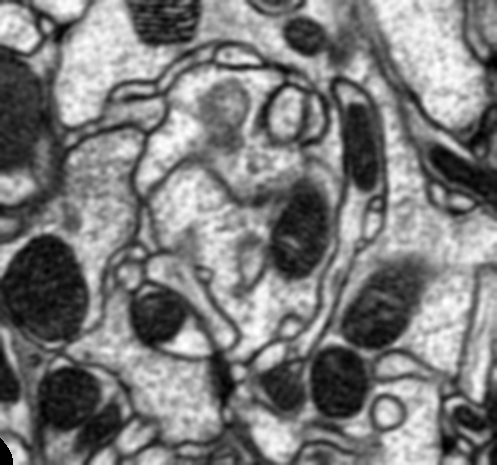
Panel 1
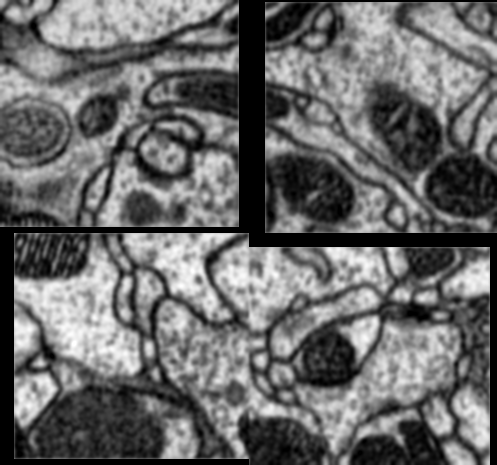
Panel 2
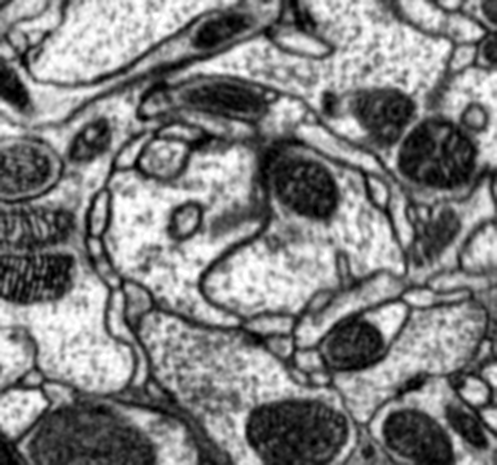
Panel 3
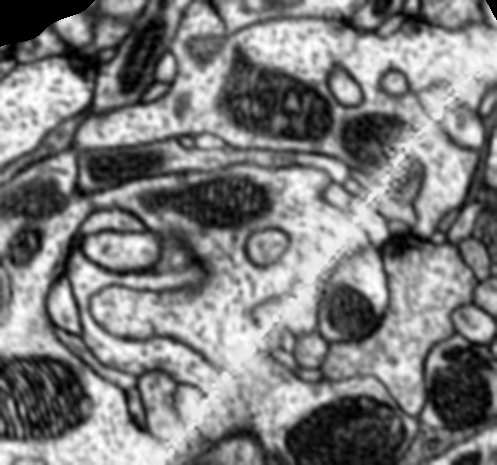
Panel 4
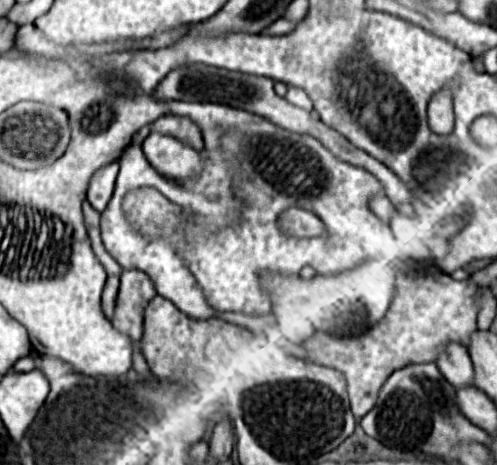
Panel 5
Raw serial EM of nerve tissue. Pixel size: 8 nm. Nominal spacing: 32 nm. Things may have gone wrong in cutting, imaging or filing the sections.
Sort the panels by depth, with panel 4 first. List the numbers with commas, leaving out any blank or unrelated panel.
4, 5, 1, 2, 3

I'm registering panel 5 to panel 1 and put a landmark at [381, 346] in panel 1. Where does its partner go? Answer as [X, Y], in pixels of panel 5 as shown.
[419, 118]

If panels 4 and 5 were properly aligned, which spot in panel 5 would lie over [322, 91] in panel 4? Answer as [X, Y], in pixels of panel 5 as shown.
[419, 111]

